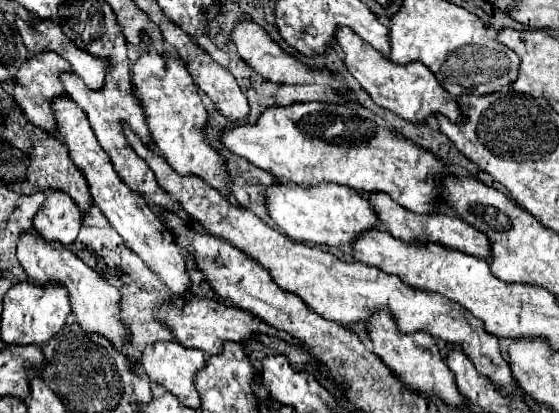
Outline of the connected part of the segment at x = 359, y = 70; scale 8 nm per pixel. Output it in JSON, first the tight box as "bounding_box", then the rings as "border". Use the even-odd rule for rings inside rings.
{"bounding_box":[336,28,464,124],"border":[[[338,28],[336,32],[336,42],[344,50],[346,58],[346,68],[348,72],[360,82],[360,86],[370,94],[370,98],[382,106],[398,114],[400,118],[412,122],[412,124],[426,124],[430,116],[442,114],[454,122],[462,122],[464,116],[458,108],[458,100],[450,96],[442,84],[432,76],[430,68],[426,68],[420,62],[410,62],[410,64],[394,64],[386,60],[380,52],[376,52],[370,44],[360,40],[350,28]]]}

